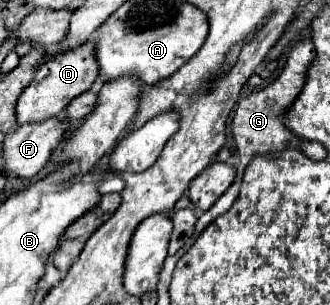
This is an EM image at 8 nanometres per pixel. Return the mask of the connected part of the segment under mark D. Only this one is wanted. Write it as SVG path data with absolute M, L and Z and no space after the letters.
M88 39L86 45L76 47L74 51L62 51L54 55L54 59L48 59L40 67L40 71L46 71L46 77L34 79L18 99L18 105L16 105L18 125L44 121L48 117L60 115L74 97L78 97L80 93L92 87L92 83L98 79L98 63L94 63L94 39Z

